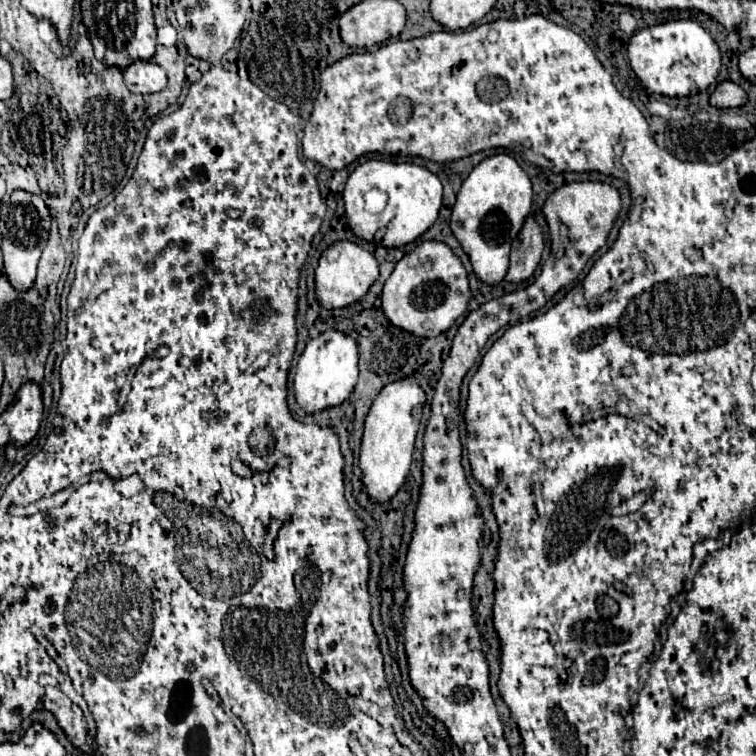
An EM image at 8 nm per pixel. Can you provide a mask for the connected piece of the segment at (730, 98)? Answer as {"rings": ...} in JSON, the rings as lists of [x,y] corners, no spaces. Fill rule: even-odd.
{"rings":[[[723,81],[711,93],[711,105],[717,109],[741,107],[747,103],[747,93],[733,81]]]}

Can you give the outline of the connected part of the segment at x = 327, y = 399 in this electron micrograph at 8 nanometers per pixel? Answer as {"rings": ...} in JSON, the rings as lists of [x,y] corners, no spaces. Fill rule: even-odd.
{"rings":[[[331,329],[307,341],[299,357],[295,381],[293,381],[293,391],[295,391],[295,401],[299,405],[299,413],[313,415],[313,413],[319,413],[323,409],[329,409],[347,401],[357,383],[357,375],[359,375],[357,361],[359,361],[357,343],[341,331]]]}

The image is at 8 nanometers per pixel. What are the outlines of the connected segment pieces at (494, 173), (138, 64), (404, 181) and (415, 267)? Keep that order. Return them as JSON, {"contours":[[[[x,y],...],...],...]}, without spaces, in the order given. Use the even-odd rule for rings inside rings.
{"contours":[[[[507,153],[485,157],[463,181],[451,209],[451,231],[467,253],[479,281],[487,285],[497,285],[503,281],[509,269],[511,243],[531,211],[531,203],[531,181],[519,163]]],[[[133,61],[129,67],[123,69],[125,85],[133,93],[157,93],[165,89],[167,73],[163,67],[159,67],[153,61]]],[[[367,161],[349,175],[347,185],[343,189],[345,217],[351,231],[359,239],[383,245],[387,249],[403,247],[407,243],[413,243],[435,223],[439,215],[439,207],[441,207],[441,195],[443,195],[441,181],[437,179],[437,175],[433,175],[425,167],[411,165],[411,163]],[[373,187],[385,191],[389,197],[387,207],[377,215],[371,215],[363,209],[363,195]]],[[[423,241],[407,253],[393,269],[381,291],[381,309],[393,327],[415,337],[437,337],[445,333],[467,309],[471,299],[467,271],[453,251],[441,241]]]]}

